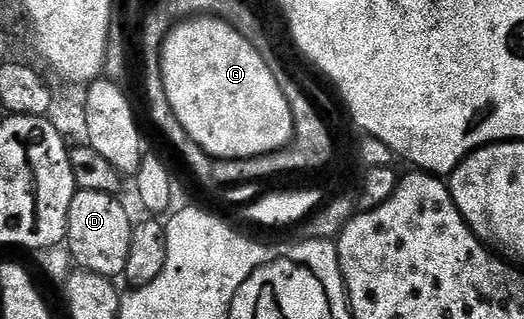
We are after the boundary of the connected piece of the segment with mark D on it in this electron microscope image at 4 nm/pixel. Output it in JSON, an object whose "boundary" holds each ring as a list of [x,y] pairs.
{"boundary":[[[96,190],[75,191],[72,206],[68,206],[68,230],[65,245],[81,271],[118,278],[128,266],[128,250],[132,246],[135,221],[130,220],[118,196],[100,194]]]}

